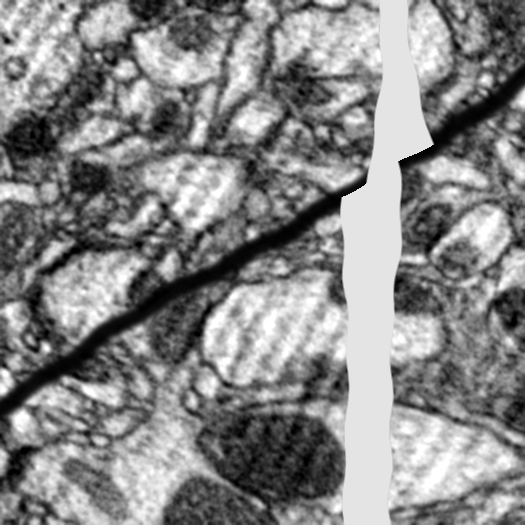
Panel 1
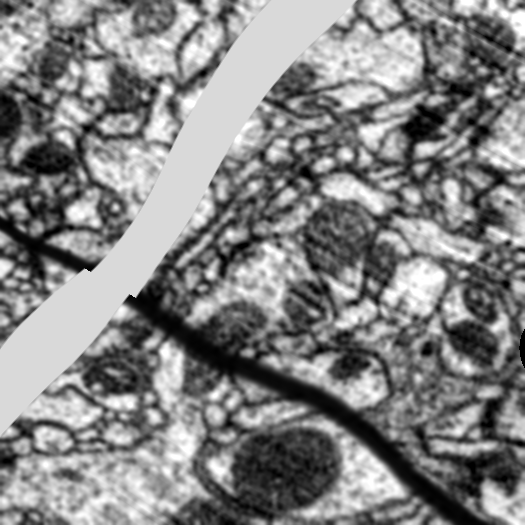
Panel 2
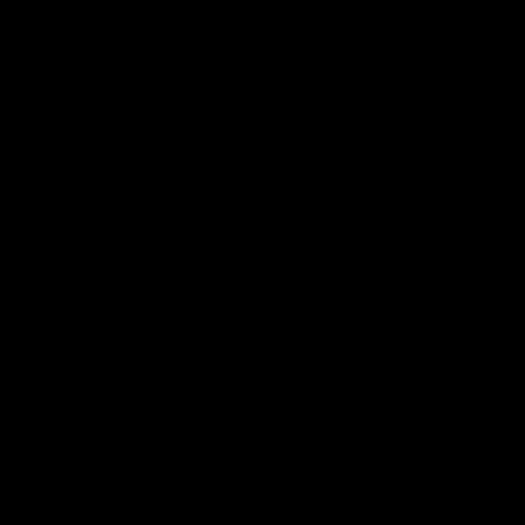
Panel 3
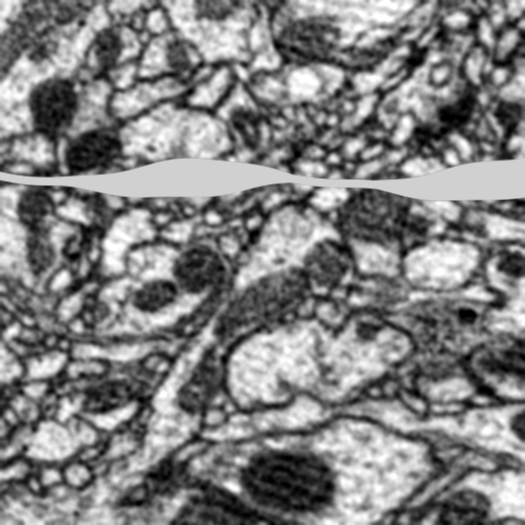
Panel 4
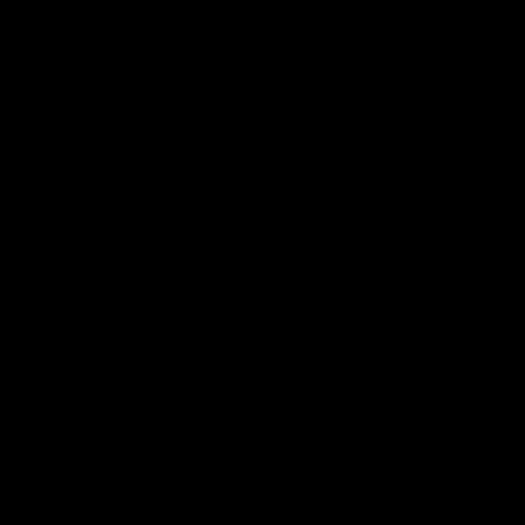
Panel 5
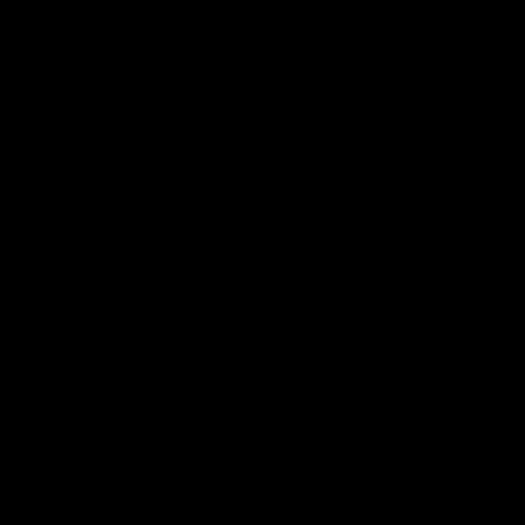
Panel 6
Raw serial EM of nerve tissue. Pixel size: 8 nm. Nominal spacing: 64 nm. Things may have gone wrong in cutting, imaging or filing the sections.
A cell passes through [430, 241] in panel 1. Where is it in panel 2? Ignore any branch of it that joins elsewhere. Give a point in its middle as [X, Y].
[389, 246]

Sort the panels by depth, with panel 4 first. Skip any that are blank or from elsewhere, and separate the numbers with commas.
4, 2, 1

